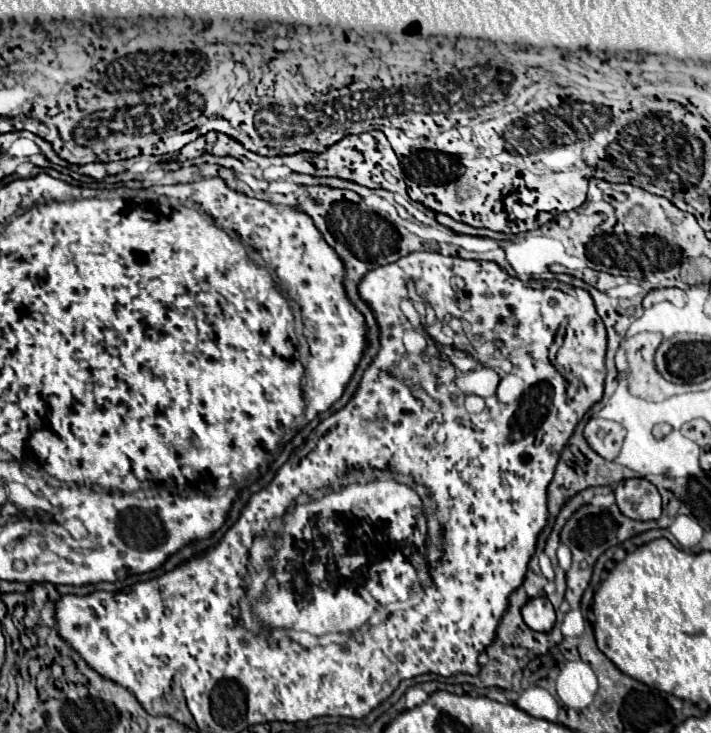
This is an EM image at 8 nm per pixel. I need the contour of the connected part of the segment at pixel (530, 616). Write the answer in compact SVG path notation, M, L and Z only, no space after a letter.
M546 597L530 599L522 609L522 617L524 617L526 625L530 629L536 629L538 633L550 633L554 629L554 621L556 621L554 607Z

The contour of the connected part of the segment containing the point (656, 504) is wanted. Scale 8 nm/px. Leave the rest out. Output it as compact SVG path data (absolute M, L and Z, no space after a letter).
M626 479L618 483L614 497L618 497L620 511L634 521L654 521L662 513L660 493L646 479Z

